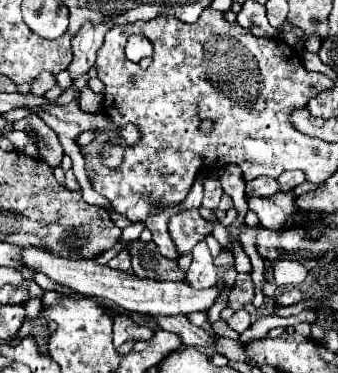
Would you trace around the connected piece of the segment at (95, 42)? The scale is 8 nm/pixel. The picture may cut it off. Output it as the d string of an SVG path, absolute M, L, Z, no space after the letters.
M84 24L84 28L74 36L72 40L72 62L70 66L66 68L72 82L86 74L90 70L90 66L94 66L94 60L96 60L96 52L100 50L102 42L104 42L104 36L106 32L110 30L110 24Z

